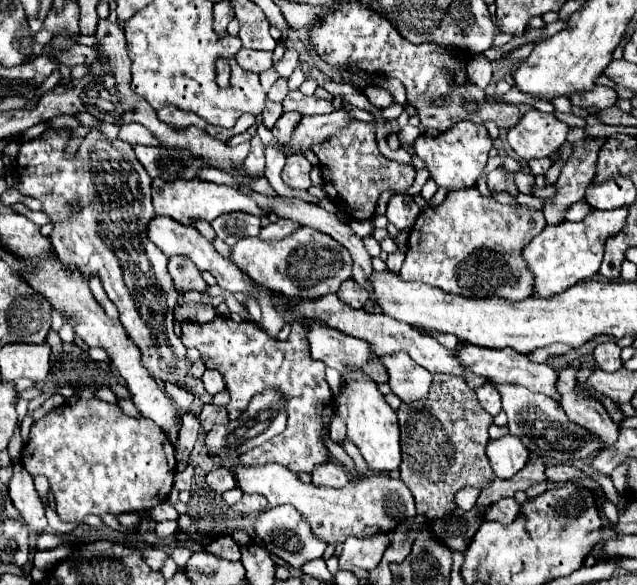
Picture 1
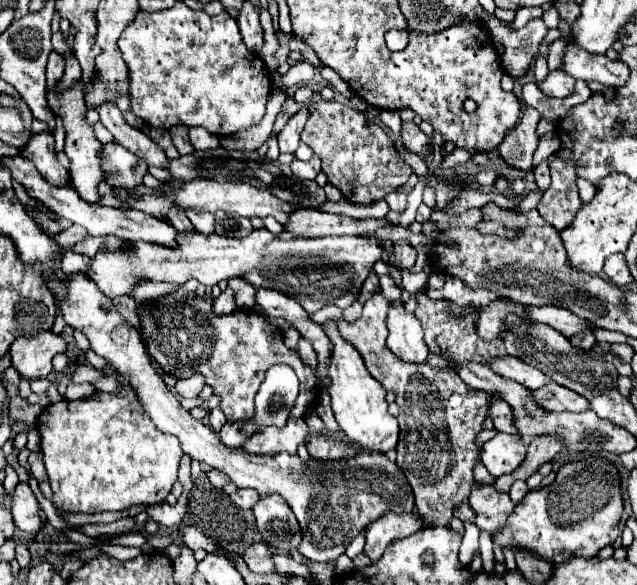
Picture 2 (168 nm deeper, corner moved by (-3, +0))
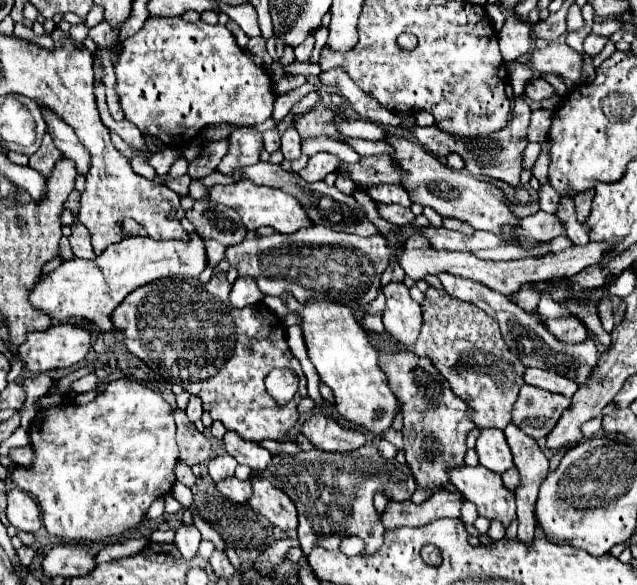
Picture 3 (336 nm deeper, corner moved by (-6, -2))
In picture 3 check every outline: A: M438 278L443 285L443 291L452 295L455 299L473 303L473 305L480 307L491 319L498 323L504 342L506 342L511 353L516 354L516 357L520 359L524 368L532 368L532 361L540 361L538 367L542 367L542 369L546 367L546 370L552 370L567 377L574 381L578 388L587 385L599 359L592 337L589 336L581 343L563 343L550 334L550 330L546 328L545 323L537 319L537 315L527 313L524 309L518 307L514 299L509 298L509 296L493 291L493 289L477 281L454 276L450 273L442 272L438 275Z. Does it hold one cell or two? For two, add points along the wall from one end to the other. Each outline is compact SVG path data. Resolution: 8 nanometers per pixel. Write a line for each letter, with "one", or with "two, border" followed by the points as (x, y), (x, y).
A: one

